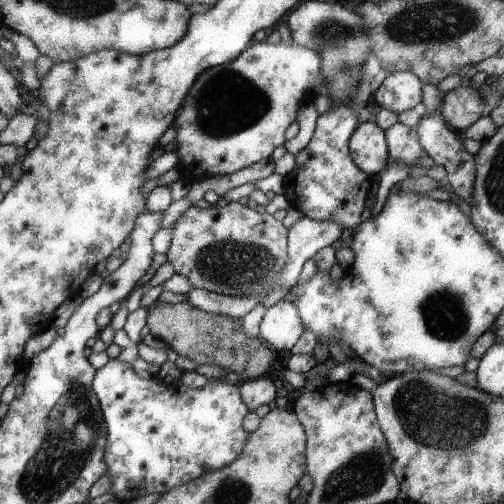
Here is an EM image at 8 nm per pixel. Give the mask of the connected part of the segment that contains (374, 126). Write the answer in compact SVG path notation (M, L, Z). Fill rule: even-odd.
M374 118L360 123L351 136L350 149L352 160L372 177L390 162L386 132Z

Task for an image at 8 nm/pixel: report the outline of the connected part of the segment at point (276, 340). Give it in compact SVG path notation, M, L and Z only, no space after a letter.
M277 300L260 322L259 336L268 347L277 350L291 350L303 331L299 310L292 301Z

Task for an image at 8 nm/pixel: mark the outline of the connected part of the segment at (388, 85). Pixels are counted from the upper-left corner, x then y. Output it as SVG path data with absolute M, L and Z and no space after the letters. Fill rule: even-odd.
M394 71L382 81L371 100L378 102L381 108L400 114L422 103L424 85L416 73Z

